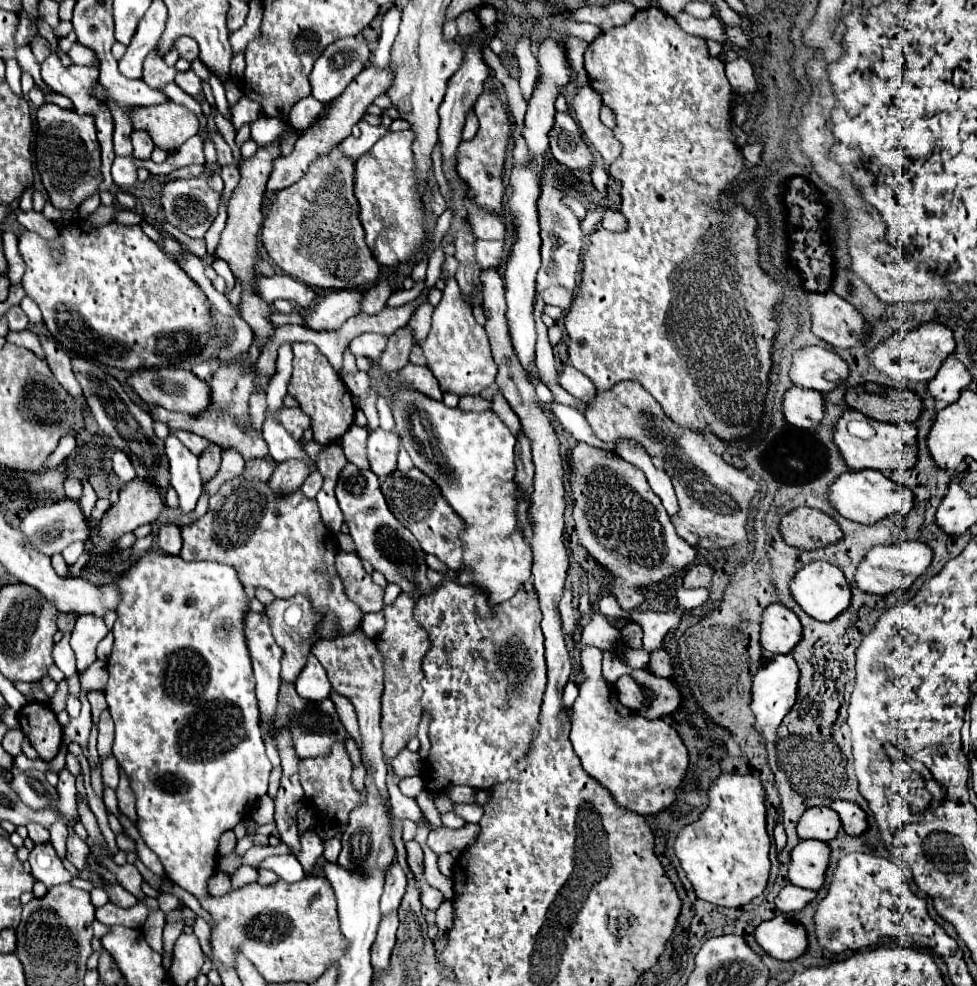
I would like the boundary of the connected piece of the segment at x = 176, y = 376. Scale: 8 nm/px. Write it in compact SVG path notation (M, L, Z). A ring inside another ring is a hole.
M170 366L142 368L142 370L134 372L128 378L128 384L146 404L162 406L166 410L180 410L180 412L188 412L188 414L196 416L210 404L210 388L208 388L208 384L204 380L196 378L188 370L178 370L178 368L170 368Z

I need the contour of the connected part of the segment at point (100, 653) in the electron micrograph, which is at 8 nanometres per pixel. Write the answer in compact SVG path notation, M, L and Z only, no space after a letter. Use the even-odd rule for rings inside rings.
M111 631L97 645L96 654L98 659L107 661L111 654L114 637Z

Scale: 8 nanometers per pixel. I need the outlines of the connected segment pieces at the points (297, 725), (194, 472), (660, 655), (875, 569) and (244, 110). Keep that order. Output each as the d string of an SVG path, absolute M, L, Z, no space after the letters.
M280 682L278 708L276 708L272 728L274 728L274 736L272 736L274 740L278 738L278 734L284 728L290 730L290 736L294 742L294 752L298 752L298 758L312 758L312 756L328 754L332 742L336 742L336 740L344 742L344 738L348 736L330 698L324 698L322 702L306 702L304 698L298 698L298 692L294 690L292 682Z
M172 436L166 438L166 454L170 460L170 484L180 498L180 514L190 514L202 492L198 456Z
M658 648L658 650L650 652L648 670L650 670L654 676L664 676L664 678L670 678L670 674L672 674L672 662L670 662L670 656L666 654L666 650Z
M918 540L898 542L892 546L874 546L866 554L866 558L858 564L858 570L854 574L854 584L856 584L856 588L860 588L862 592L868 592L868 594L878 594L878 596L884 596L890 592L904 594L914 584L914 580L920 574L924 574L930 560L932 560L932 550Z
M243 96L238 103L231 107L232 124L237 132L240 127L246 123L251 123L254 120L264 115L264 112L257 102L254 102Z

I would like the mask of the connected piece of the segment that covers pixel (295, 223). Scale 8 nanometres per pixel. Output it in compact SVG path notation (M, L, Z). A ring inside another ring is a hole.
M334 148L310 164L307 173L294 185L276 193L266 208L260 240L288 276L314 288L364 288L376 282L380 264L364 242L354 198L354 162Z

